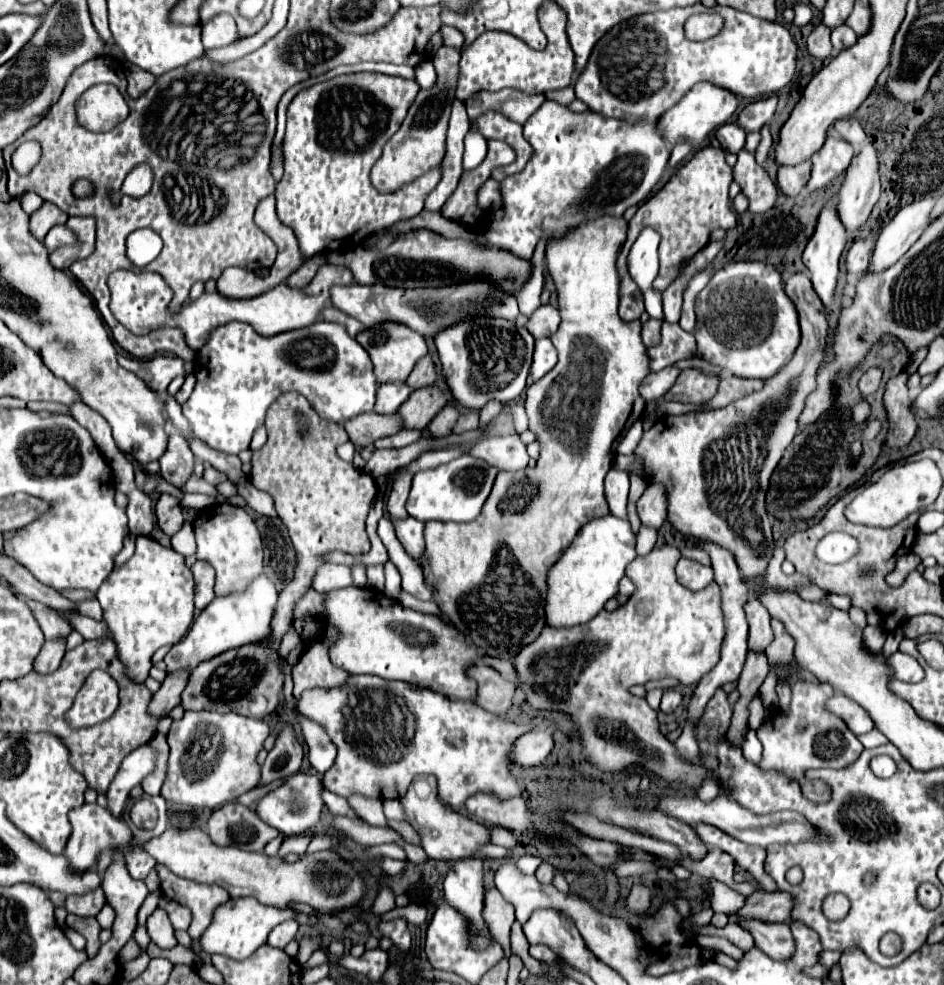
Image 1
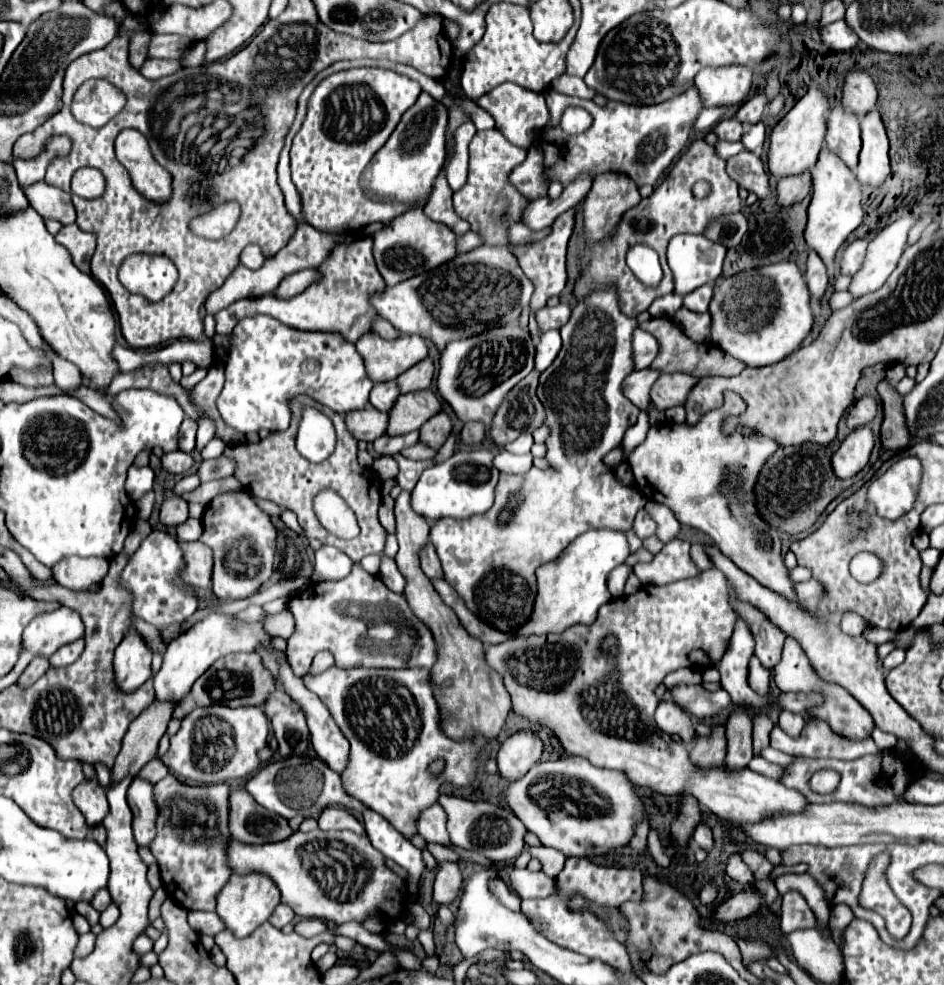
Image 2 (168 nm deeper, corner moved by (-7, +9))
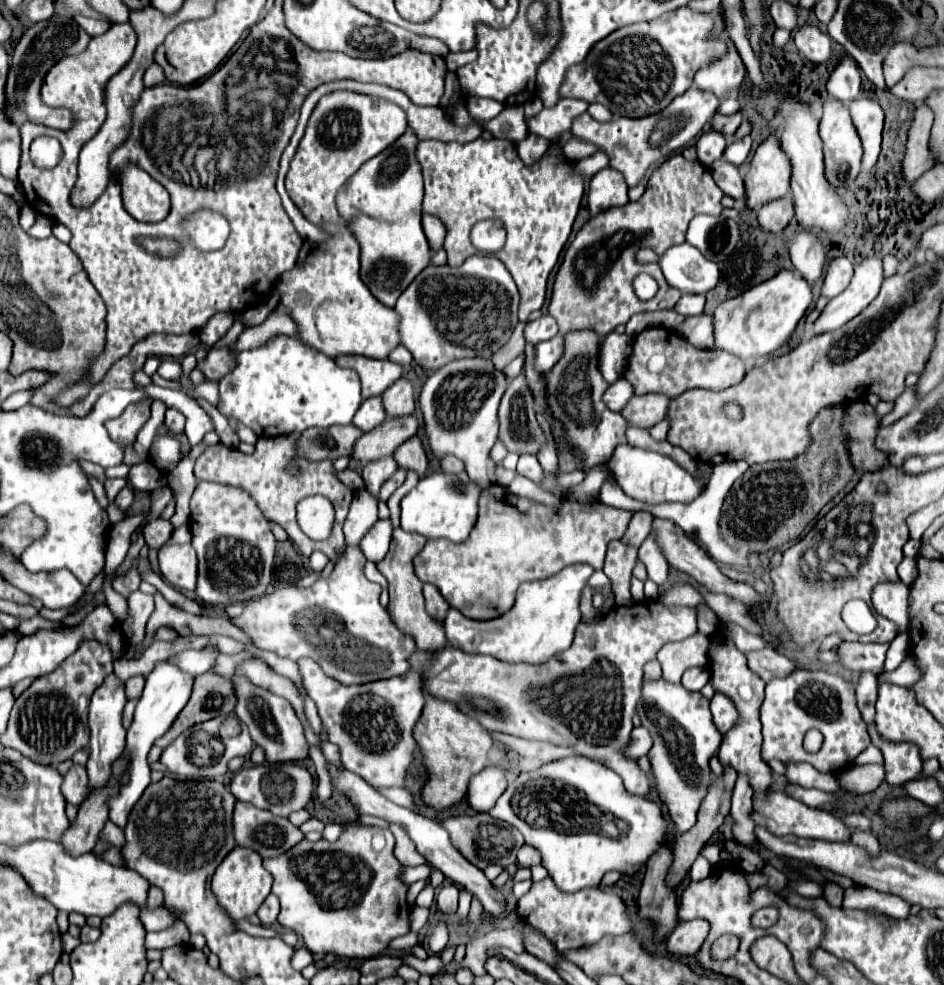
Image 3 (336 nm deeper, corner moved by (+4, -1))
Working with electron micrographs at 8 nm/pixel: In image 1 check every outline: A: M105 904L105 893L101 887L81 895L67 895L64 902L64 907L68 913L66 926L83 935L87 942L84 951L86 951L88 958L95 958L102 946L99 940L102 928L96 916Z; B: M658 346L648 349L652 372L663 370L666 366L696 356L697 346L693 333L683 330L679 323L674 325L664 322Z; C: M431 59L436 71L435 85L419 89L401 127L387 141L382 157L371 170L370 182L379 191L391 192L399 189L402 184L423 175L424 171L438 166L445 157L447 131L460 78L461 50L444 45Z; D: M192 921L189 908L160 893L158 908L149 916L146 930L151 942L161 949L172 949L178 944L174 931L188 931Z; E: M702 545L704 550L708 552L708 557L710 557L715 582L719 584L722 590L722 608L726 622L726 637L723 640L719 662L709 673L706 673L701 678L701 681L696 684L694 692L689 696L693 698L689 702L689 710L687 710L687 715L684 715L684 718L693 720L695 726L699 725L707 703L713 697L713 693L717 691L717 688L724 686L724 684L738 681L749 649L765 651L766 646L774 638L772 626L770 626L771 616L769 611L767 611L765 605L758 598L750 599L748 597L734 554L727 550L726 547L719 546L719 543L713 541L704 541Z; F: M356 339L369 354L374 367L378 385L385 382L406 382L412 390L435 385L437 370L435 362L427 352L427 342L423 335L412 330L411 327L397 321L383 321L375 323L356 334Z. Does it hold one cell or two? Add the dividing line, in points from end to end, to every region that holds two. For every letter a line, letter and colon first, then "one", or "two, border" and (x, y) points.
A: two, border (68, 913), (93, 915), (95, 917)
B: one
C: one
D: two, border (158, 907), (167, 914), (174, 930)
E: two, border (750, 599), (742, 607), (747, 622), (747, 645), (750, 648)
F: two, border (427, 354), (414, 366), (405, 381)

